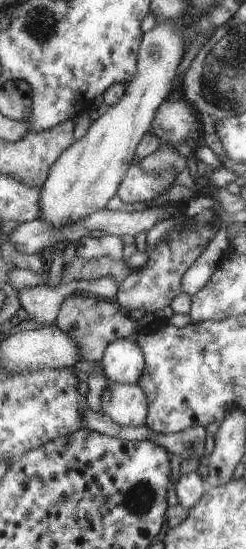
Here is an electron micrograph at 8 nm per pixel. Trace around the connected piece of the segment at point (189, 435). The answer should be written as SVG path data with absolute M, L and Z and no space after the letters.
M195 426L172 434L153 435L149 440L155 441L157 445L163 445L169 453L179 455L182 459L199 459L204 454L205 436L205 427Z

